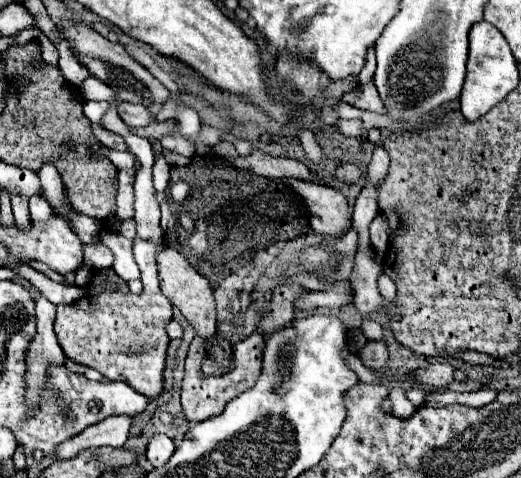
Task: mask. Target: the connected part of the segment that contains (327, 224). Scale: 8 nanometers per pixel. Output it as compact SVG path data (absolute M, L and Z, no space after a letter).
M286 180L286 182L292 184L296 192L300 192L300 198L308 208L310 228L314 232L338 236L350 228L350 220L348 220L350 210L342 192L326 184L316 184L306 180Z

